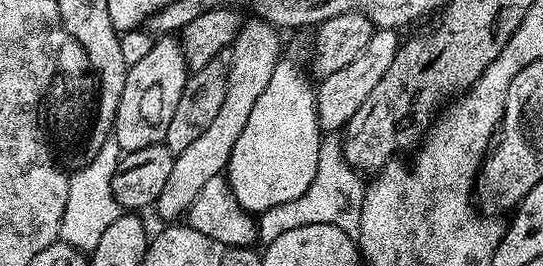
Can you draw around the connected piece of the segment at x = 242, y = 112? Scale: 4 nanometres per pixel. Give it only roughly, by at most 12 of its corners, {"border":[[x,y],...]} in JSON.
{"border":[[252,16],[230,47],[222,109],[172,159],[154,213],[183,219],[227,171],[280,63],[281,31]]}

